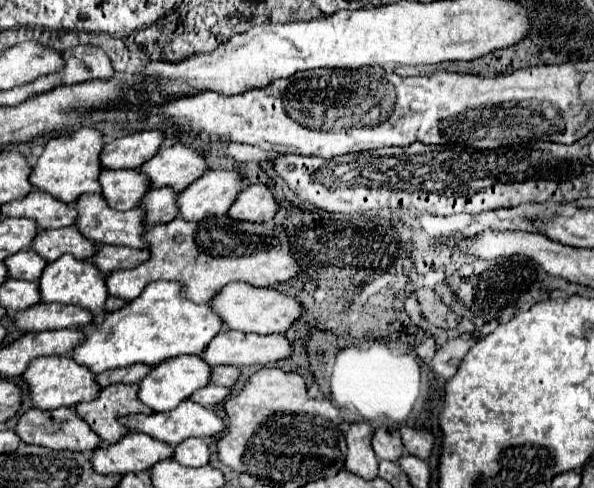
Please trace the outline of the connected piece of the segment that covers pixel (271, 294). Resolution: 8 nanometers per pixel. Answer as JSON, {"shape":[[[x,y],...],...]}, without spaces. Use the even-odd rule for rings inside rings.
{"shape":[[[229,283],[225,285],[211,301],[211,311],[223,321],[227,329],[241,331],[241,333],[259,333],[259,335],[271,335],[271,333],[285,333],[289,325],[303,313],[301,305],[291,299],[285,293],[279,293],[275,289],[259,289],[251,287],[247,283]]]}

